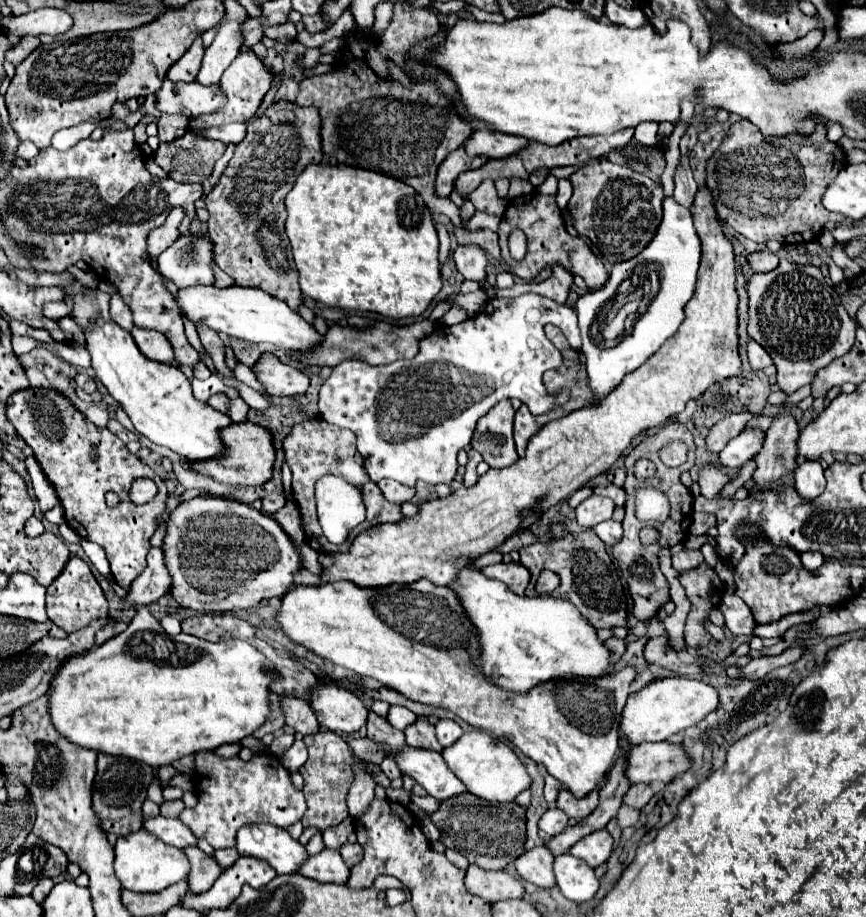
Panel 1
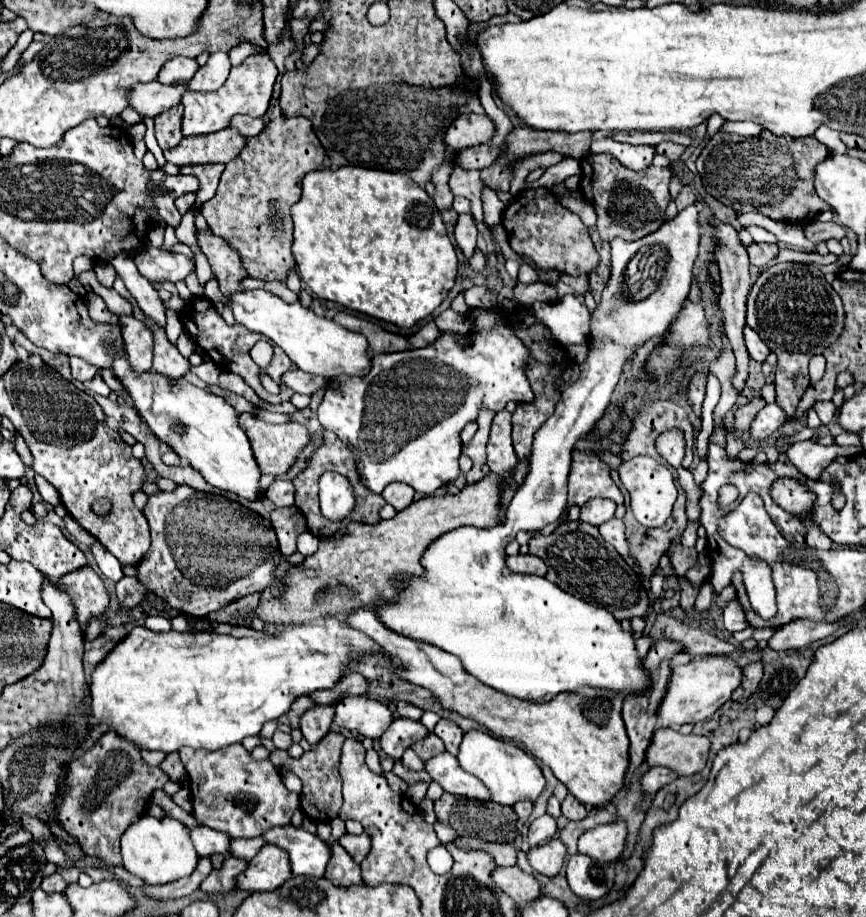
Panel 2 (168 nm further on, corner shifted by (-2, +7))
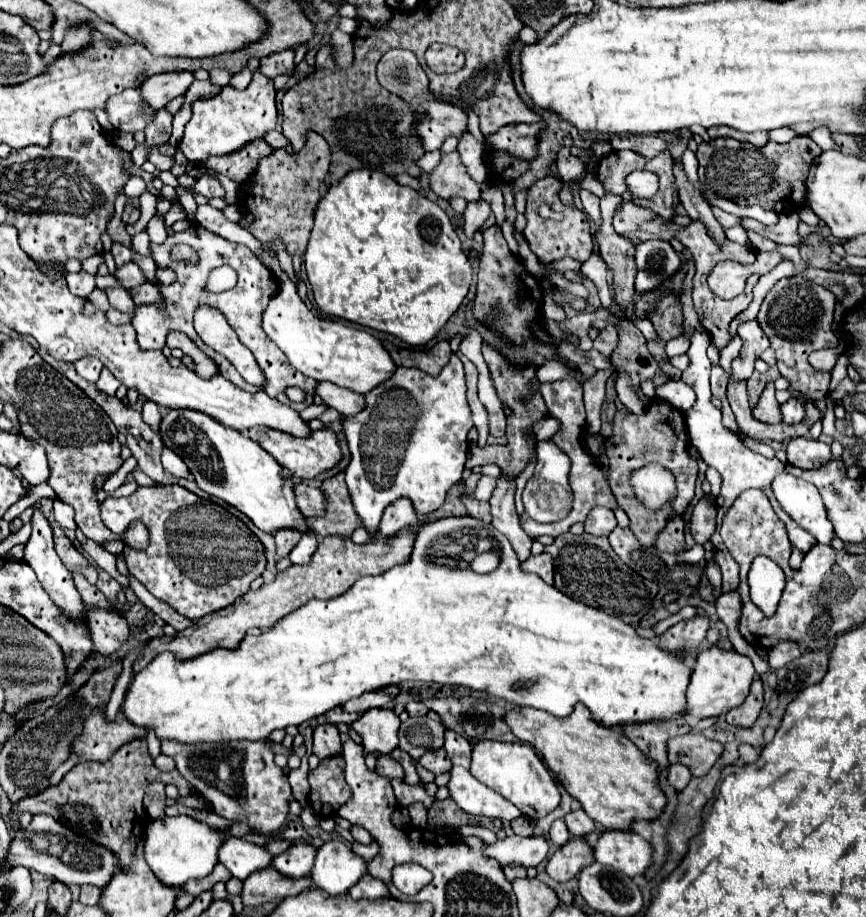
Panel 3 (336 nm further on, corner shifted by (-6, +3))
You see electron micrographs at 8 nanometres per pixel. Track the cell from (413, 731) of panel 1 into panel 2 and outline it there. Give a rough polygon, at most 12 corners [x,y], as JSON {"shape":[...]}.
{"shape":[[434,732],[412,744],[422,760],[444,752],[442,742]]}

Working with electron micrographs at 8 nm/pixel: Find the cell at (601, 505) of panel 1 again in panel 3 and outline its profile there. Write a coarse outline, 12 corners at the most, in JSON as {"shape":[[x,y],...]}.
{"shape":[[596,506],[584,522],[584,532],[608,536],[616,528],[614,512]]}

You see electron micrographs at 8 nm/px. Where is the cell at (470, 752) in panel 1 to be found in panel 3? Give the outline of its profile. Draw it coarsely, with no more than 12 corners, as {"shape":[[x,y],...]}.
{"shape":[[480,740],[470,772],[530,820],[560,804],[532,746]]}

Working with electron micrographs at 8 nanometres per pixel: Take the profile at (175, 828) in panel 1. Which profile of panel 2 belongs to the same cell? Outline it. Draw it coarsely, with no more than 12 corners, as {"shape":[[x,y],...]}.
{"shape":[[208,826],[188,828],[200,856],[228,856],[230,836]]}

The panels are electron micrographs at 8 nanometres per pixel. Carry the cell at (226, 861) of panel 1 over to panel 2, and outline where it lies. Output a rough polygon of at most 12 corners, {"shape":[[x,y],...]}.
{"shape":[[232,838],[232,856],[252,860],[262,838]]}

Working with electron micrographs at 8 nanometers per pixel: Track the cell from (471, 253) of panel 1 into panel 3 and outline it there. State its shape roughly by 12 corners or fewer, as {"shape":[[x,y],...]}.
{"shape":[[484,200],[468,202],[464,212],[464,232],[468,238],[490,216]]}

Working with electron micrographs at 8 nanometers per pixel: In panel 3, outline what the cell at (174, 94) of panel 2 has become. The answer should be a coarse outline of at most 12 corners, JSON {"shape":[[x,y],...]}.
{"shape":[[138,88],[110,96],[104,110],[116,130],[144,130],[144,112]]}

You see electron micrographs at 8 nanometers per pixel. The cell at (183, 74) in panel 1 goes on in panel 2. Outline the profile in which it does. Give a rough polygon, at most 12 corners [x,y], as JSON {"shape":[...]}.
{"shape":[[176,56],[158,74],[162,84],[186,84],[198,72],[196,58]]}

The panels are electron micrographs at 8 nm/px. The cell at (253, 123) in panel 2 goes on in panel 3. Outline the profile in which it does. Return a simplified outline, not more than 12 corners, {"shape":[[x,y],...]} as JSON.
{"shape":[[276,130],[264,136],[272,148],[288,148],[288,138]]}

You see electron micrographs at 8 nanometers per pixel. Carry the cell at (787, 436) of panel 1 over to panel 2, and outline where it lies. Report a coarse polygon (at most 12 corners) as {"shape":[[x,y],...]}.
{"shape":[[816,264],[766,268],[746,324],[778,356],[776,404],[792,420],[808,360],[844,332]]}

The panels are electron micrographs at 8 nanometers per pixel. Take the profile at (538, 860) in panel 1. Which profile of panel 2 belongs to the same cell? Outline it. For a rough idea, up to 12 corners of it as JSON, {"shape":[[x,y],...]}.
{"shape":[[558,838],[532,848],[528,862],[552,878],[560,872],[566,846]]}

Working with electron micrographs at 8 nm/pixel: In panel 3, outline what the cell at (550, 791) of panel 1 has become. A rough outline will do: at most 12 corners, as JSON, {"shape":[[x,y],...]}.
{"shape":[[564,820],[552,824],[548,836],[556,846],[570,838]]}

